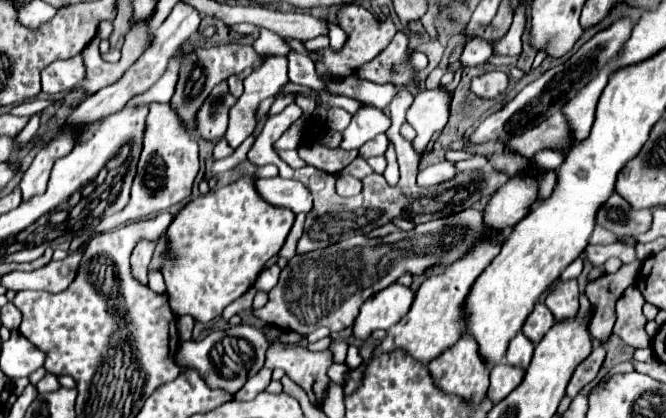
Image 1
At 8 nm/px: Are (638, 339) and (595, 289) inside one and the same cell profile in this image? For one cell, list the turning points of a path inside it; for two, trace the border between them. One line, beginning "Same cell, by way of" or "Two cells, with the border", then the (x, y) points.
Two cells, with the border (613, 333), (613, 327), (617, 320), (615, 311), (617, 301), (626, 291), (626, 288), (635, 285)

